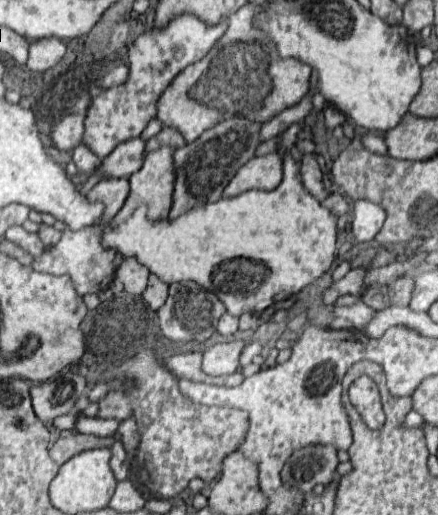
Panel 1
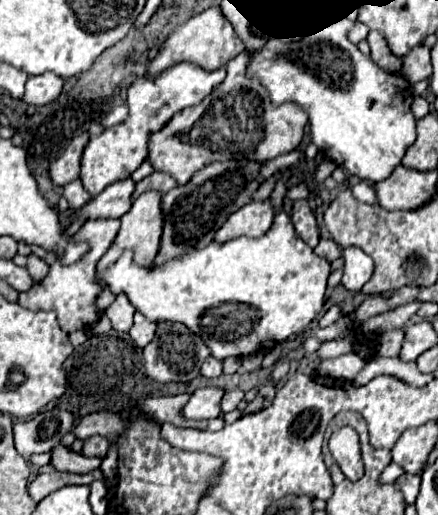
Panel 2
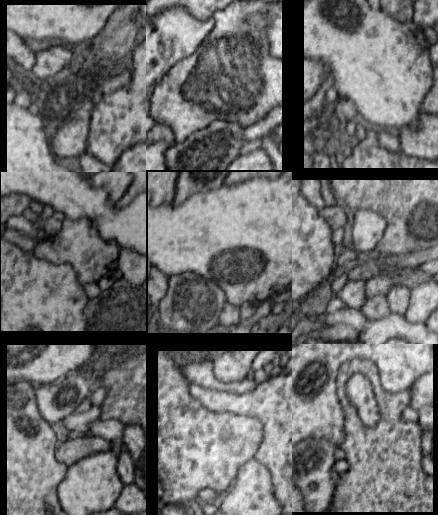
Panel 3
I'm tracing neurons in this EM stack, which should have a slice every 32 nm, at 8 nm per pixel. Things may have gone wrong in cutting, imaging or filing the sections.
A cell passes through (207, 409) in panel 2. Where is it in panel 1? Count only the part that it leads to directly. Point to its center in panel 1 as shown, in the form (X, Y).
(222, 359)

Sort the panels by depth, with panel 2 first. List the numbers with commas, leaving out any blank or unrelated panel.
2, 1, 3

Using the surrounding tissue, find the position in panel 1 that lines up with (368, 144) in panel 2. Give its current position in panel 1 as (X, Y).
(373, 93)

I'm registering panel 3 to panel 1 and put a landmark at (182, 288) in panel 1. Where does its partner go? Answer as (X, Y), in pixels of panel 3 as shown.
(183, 277)

